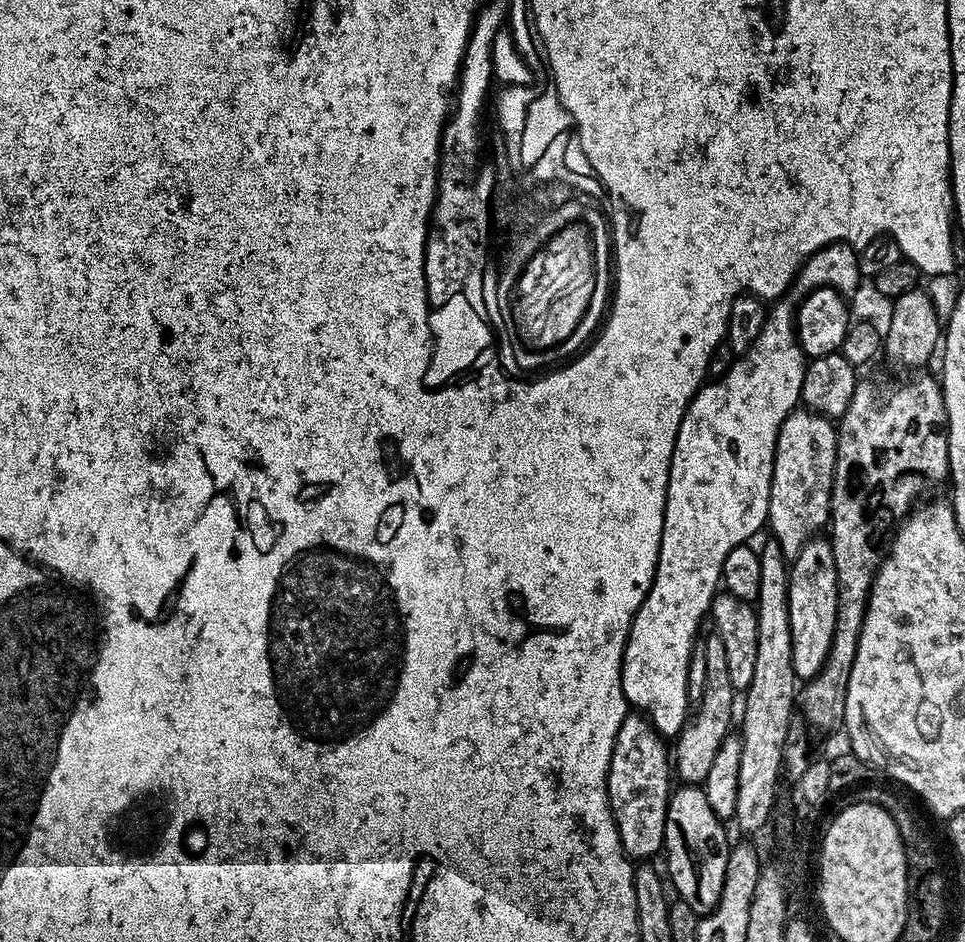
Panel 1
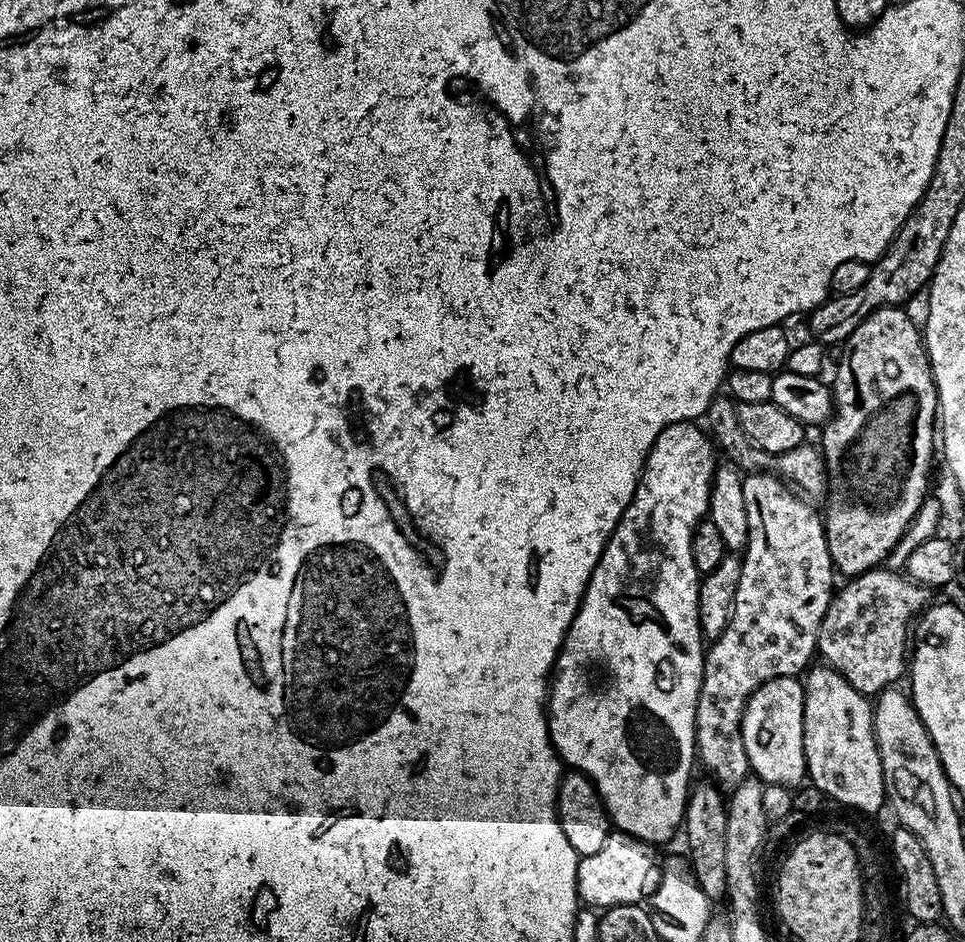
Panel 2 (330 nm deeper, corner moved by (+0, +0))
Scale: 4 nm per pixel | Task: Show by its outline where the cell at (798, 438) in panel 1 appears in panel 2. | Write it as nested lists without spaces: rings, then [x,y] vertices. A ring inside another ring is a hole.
[[[770,472],[747,473],[743,477],[742,493],[749,522],[747,547],[742,552],[740,565],[742,578],[738,578],[738,594],[734,594],[734,610],[730,622],[724,633],[711,641],[707,649],[700,697],[696,703],[696,750],[699,763],[700,760],[704,763],[705,770],[713,776],[711,779],[721,789],[729,790],[739,788],[750,776],[746,745],[742,742],[740,733],[746,702],[754,690],[766,682],[783,676],[799,677],[813,663],[818,652],[816,639],[822,618],[834,595],[834,565],[824,537],[824,522],[817,509],[815,512],[803,495],[797,494],[779,476]]]

